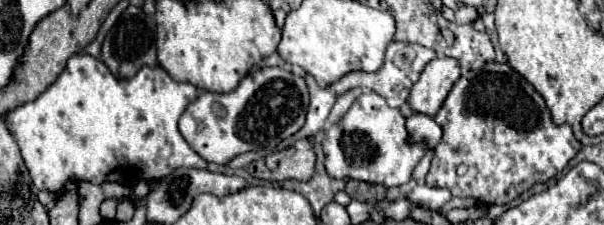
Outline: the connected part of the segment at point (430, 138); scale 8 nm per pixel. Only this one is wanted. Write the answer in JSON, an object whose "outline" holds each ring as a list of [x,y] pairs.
{"outline":[[[413,113],[407,119],[407,131],[411,141],[425,141],[429,149],[437,147],[437,143],[441,141],[441,127],[431,115],[425,113]]]}

